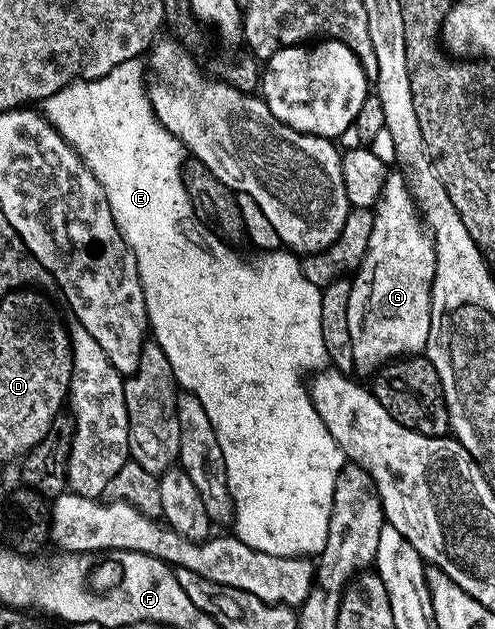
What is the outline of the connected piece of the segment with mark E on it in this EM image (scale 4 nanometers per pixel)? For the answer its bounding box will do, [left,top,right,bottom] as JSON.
[40,59,344,558]

